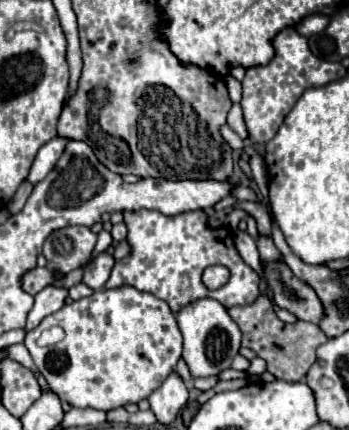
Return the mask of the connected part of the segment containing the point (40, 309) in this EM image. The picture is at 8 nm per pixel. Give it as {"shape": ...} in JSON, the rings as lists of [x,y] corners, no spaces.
{"shape":[[[48,285],[44,287],[40,293],[36,293],[36,301],[34,307],[28,313],[28,321],[26,321],[26,331],[34,329],[46,315],[58,311],[64,305],[64,299],[68,297],[68,289],[60,287],[60,285]]]}

